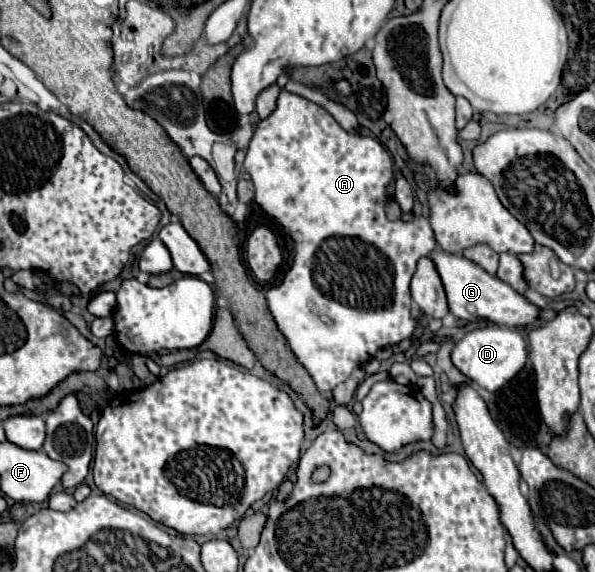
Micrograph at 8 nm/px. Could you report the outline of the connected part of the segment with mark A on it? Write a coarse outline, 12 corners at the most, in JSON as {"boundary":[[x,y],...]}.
{"boundary":[[281,90],[255,202],[295,244],[269,310],[321,392],[411,338],[437,246],[387,148]]}

